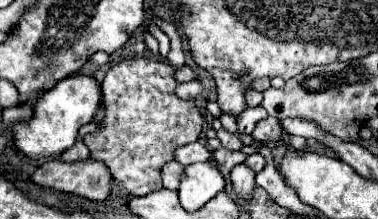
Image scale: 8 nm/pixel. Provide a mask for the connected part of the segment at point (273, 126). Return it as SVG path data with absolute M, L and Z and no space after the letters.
M267 118L267 120L261 120L257 124L257 128L253 130L253 138L259 140L259 142L281 142L283 140L283 128L281 124L275 120L275 118Z

